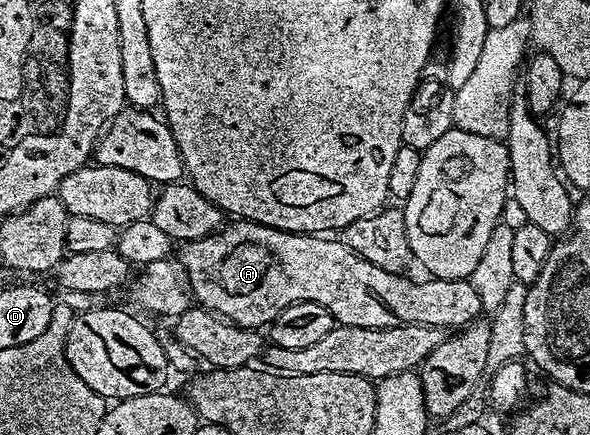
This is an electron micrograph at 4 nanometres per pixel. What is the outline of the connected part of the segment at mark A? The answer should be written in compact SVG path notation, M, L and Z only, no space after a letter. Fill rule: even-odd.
M234 219L231 222L231 225L230 222L223 224L218 232L201 237L187 248L190 250L186 253L184 276L193 300L201 308L226 318L233 325L261 330L274 322L280 311L301 301L320 303L320 307L324 307L334 316L337 324L369 329L428 325L443 331L457 331L463 325L470 325L483 316L480 296L469 279L461 281L435 277L425 279L426 281L413 281L410 275L384 271L384 267L368 263L368 259L356 255L341 239L329 241L331 238L326 235L289 233L245 219Z

